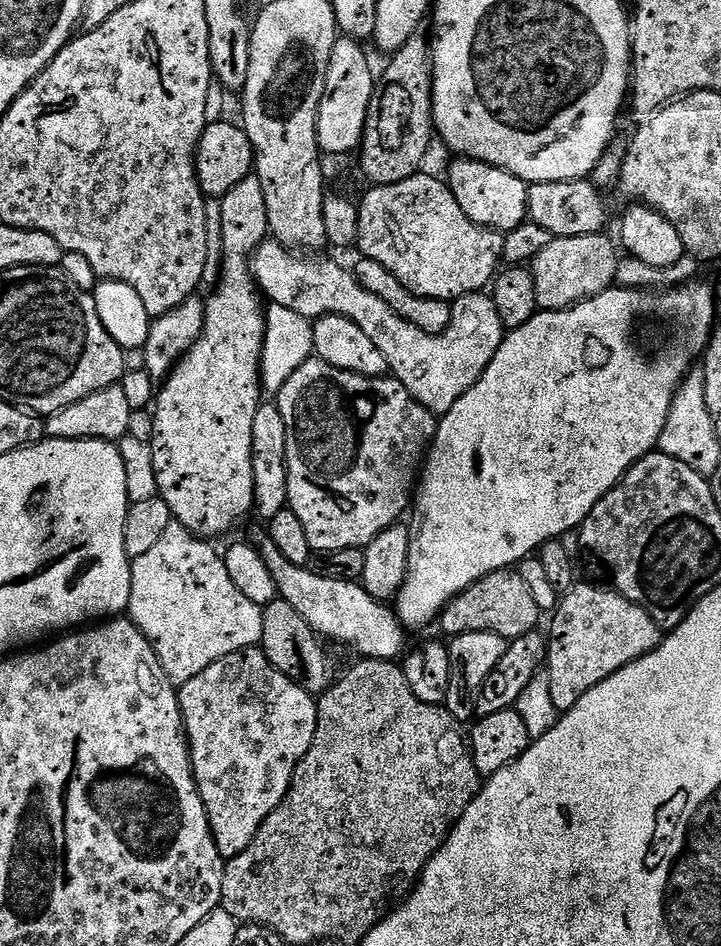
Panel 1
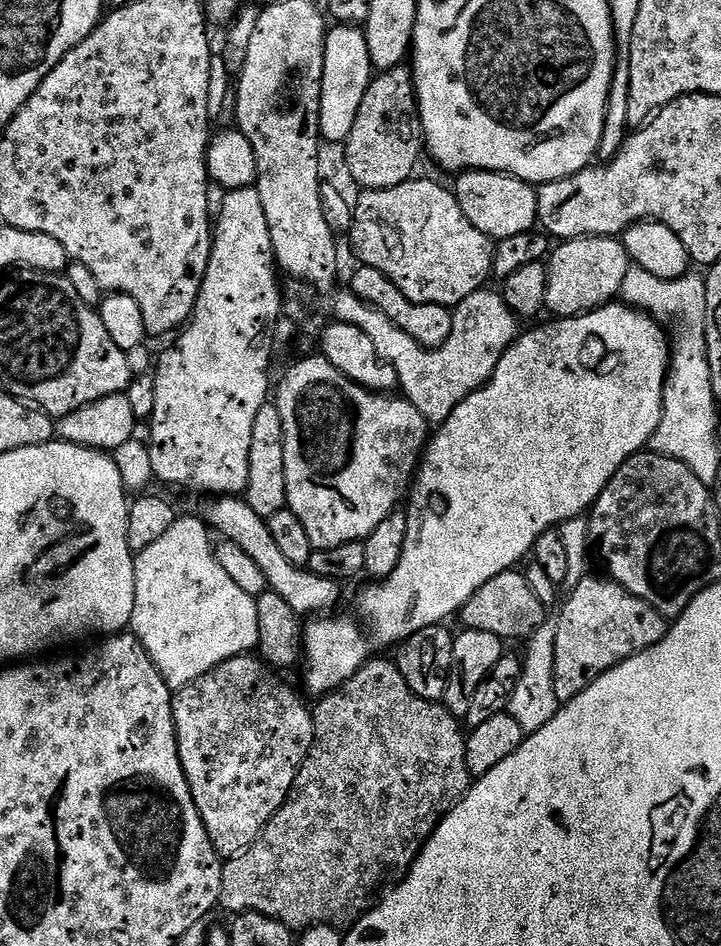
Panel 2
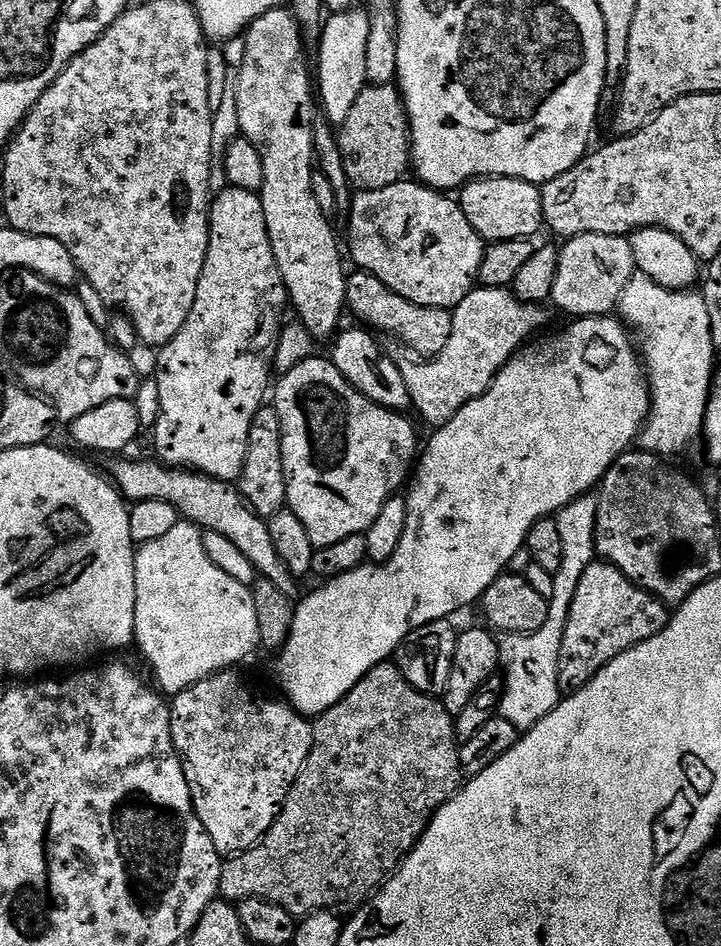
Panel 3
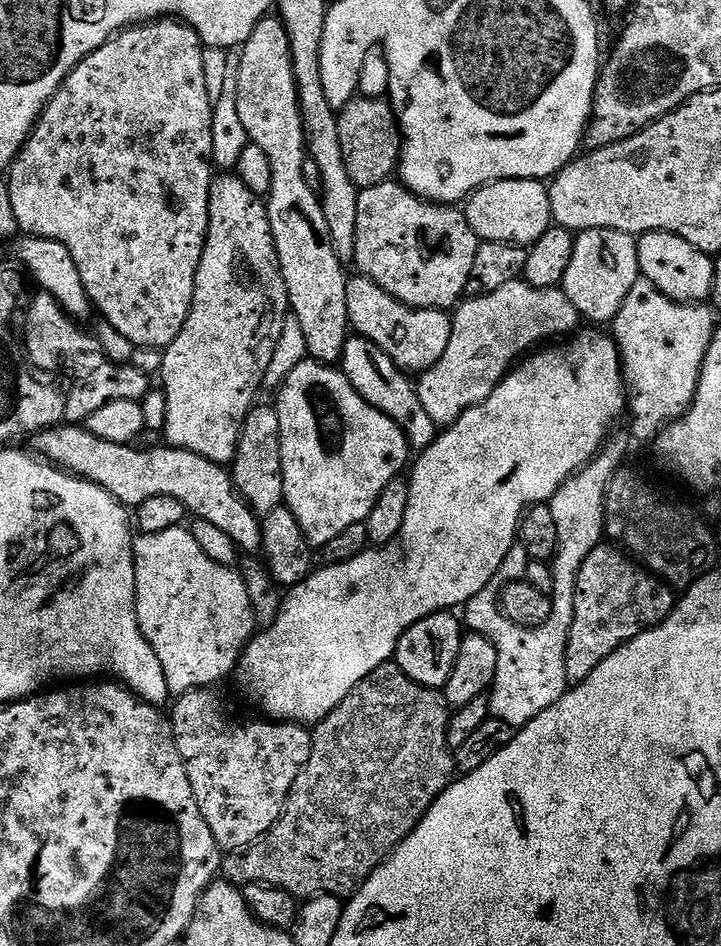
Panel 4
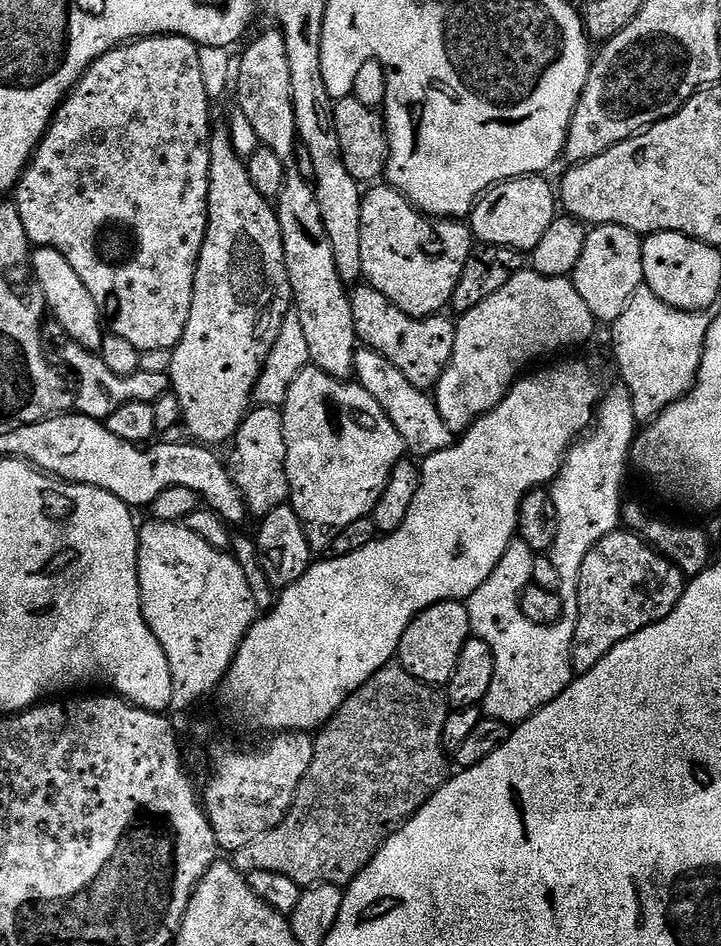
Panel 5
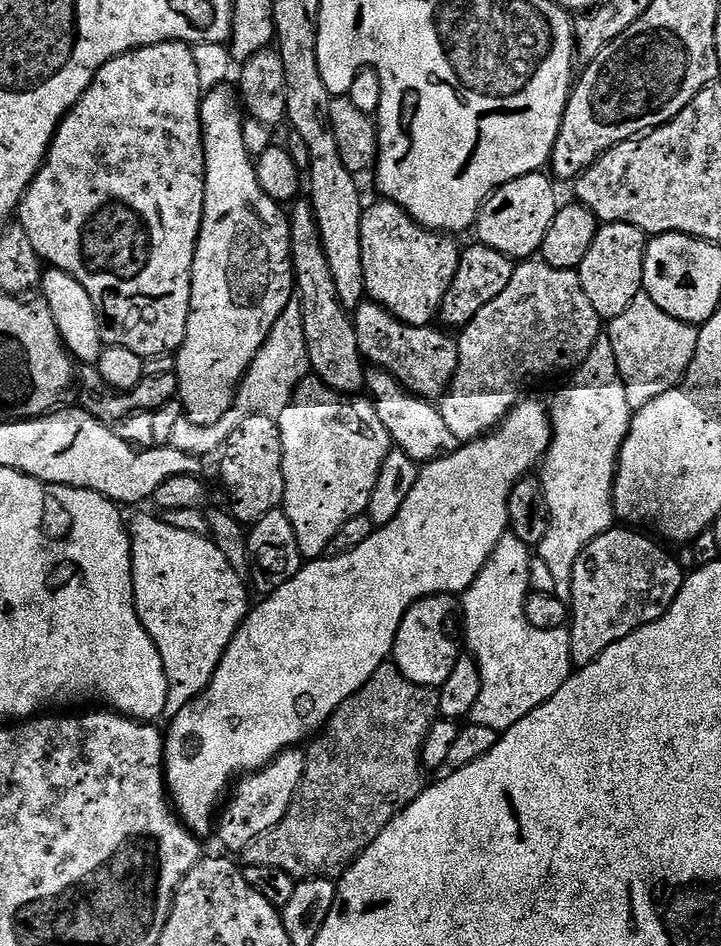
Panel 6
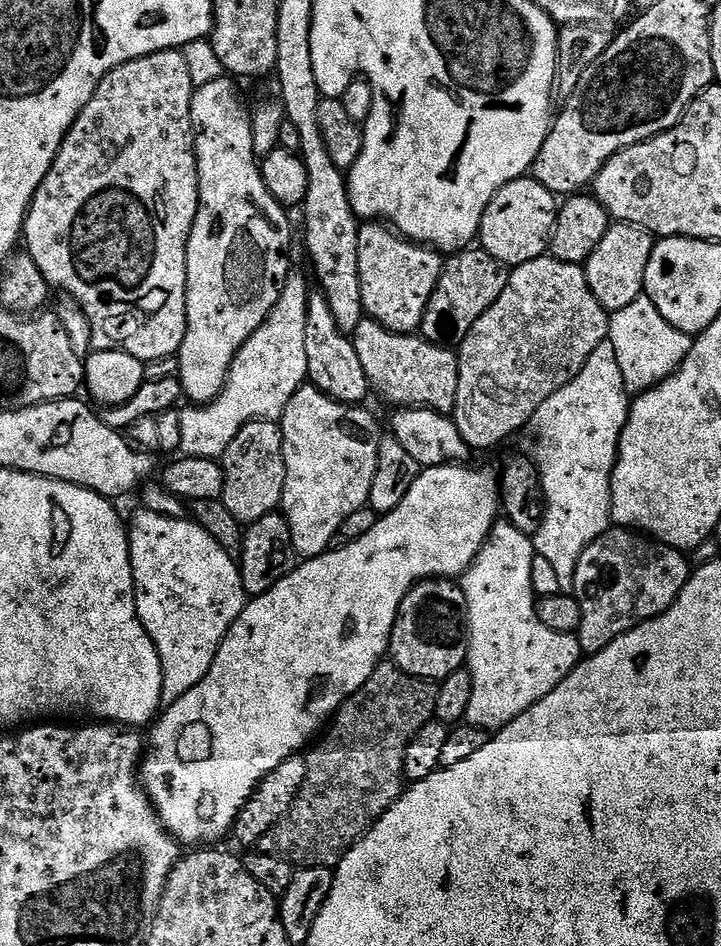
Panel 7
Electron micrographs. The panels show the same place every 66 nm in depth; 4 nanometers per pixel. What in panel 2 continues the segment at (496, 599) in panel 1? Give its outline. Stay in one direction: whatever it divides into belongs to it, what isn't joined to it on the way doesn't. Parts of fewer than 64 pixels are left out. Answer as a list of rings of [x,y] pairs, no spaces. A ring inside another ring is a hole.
[[[509,570],[490,578],[486,586],[482,586],[466,602],[458,613],[461,625],[470,630],[486,630],[486,634],[498,634],[498,638],[505,642],[511,640],[527,641],[546,623],[546,605],[538,602],[538,594],[530,590],[527,575],[520,570]]]

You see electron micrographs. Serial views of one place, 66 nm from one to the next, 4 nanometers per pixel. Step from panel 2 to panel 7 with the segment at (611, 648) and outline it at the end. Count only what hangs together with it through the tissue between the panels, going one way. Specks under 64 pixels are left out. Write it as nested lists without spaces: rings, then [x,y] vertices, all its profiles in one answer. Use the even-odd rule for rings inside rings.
[[[609,527],[578,558],[578,570],[574,570],[574,586],[571,595],[575,596],[582,610],[582,622],[578,639],[580,650],[585,657],[598,654],[610,642],[614,642],[622,634],[634,630],[639,624],[661,616],[669,606],[682,594],[690,575],[689,557],[676,548],[666,546],[660,540],[654,540],[647,534],[633,532],[627,528]]]

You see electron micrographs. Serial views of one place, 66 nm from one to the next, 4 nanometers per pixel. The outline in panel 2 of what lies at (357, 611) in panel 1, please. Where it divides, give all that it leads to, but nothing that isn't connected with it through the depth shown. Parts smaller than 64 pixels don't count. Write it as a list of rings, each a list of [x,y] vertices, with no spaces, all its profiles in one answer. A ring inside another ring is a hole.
[[[239,495],[218,496],[209,501],[204,512],[202,511],[204,523],[217,537],[234,542],[249,558],[254,558],[258,570],[266,574],[268,591],[278,594],[278,598],[283,598],[289,604],[290,610],[297,612],[301,618],[312,618],[317,614],[331,613],[335,609],[332,607],[340,600],[341,585],[289,562],[282,555],[282,549],[274,543],[274,537],[268,529],[268,521],[254,514],[254,510],[250,510],[243,498]]]

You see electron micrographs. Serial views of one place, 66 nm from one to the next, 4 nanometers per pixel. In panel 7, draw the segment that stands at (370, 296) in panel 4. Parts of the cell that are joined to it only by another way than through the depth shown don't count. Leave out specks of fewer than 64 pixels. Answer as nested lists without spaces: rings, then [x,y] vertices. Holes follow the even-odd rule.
[[[365,319],[358,322],[358,330],[350,333],[354,350],[358,350],[358,362],[362,362],[362,370],[366,370],[366,378],[371,391],[376,392],[384,400],[396,404],[400,408],[432,408],[436,412],[452,414],[456,411],[456,395],[458,394],[458,374],[460,362],[457,353],[451,347],[442,344],[431,344],[419,334],[407,332],[390,332],[383,328],[377,320]]]

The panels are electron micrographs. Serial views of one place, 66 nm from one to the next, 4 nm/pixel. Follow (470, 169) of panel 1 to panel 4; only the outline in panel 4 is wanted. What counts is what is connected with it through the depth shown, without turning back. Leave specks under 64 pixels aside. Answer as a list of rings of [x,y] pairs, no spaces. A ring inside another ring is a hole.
[[[495,180],[472,193],[462,211],[481,242],[531,246],[554,224],[548,189],[543,180]]]

